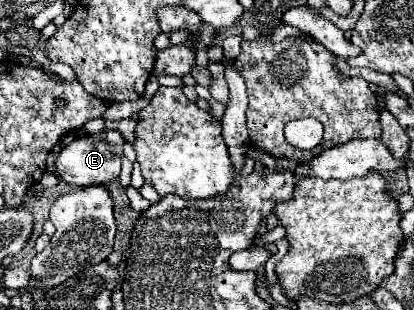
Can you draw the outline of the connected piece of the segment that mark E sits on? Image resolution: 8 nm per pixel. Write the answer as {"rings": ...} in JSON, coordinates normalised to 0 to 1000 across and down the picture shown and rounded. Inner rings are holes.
{"rings":[[[249,416],[244,429],[181,448],[171,468],[152,474],[133,513],[138,552],[157,590],[181,603],[215,603],[215,597],[263,597],[287,571],[292,513],[297,513],[297,468],[302,448],[283,416]]]}

